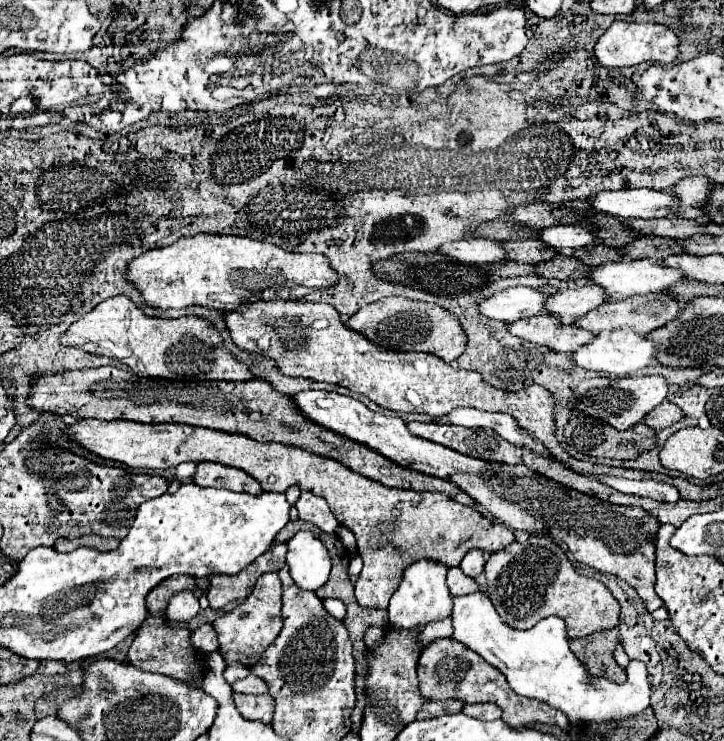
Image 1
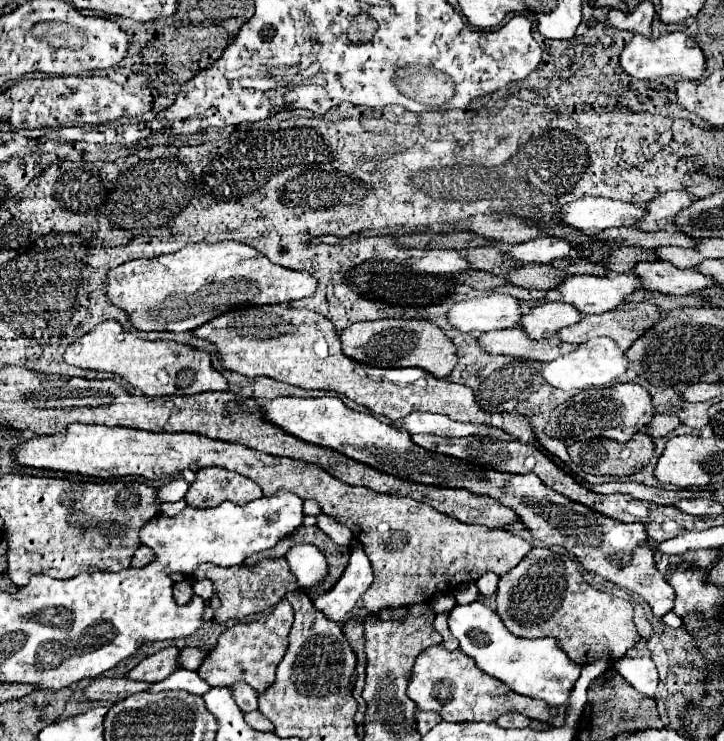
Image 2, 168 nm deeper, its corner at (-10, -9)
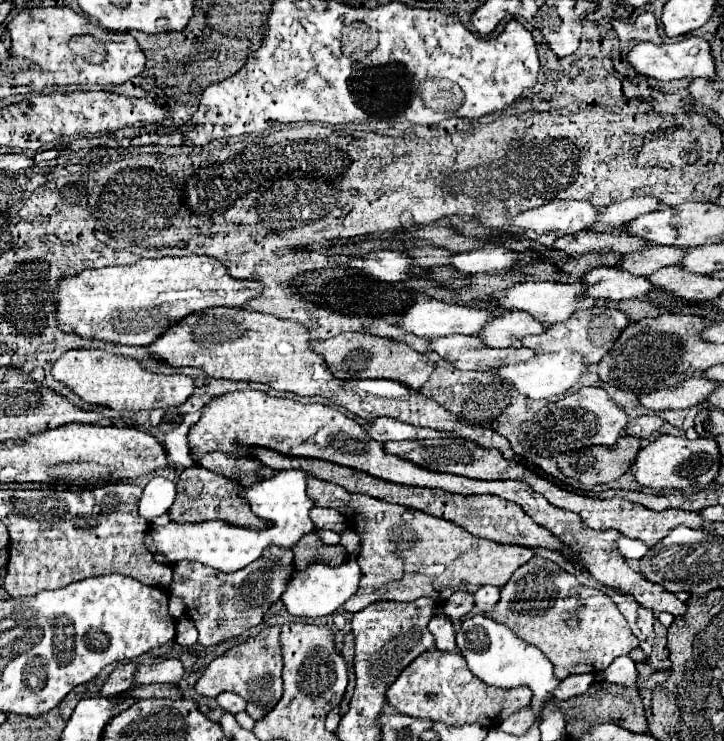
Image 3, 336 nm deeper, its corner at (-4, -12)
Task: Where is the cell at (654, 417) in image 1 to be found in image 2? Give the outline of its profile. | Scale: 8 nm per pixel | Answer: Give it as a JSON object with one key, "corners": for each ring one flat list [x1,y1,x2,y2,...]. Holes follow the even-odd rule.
{"corners":[[654,415,646,431,654,439,660,439,660,437,666,437,670,431,674,431,678,425,680,425,680,419,676,415]]}

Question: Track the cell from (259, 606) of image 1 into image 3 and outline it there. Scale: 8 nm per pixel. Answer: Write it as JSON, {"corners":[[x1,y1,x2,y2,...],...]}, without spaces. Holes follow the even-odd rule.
{"corners":[[280,626,264,628,260,636,232,648,224,656,216,658,202,674,196,684,196,692,204,696,218,696,222,692,240,694,248,702,248,714,254,720,262,720,282,698,282,648,280,648]]}

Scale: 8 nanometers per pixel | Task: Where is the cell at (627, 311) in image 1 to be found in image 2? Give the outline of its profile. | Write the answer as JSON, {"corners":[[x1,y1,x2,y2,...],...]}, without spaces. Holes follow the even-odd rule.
{"corners":[[624,303,618,309,608,311,608,313,586,315,576,325,562,329,560,339,566,343,584,343,584,341,594,339,594,337,610,337,618,343,618,347,622,351,626,351,636,339,640,339,640,333,646,333,648,329,652,329,652,325,656,325,660,321,660,317,662,317,662,313,654,303]]}

